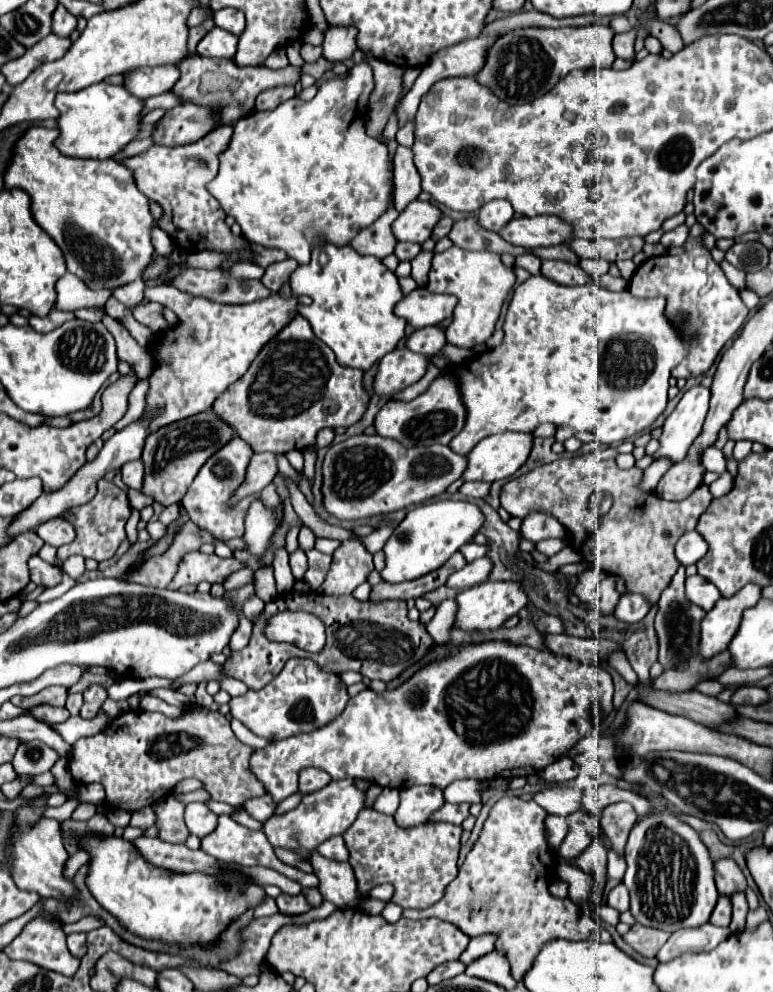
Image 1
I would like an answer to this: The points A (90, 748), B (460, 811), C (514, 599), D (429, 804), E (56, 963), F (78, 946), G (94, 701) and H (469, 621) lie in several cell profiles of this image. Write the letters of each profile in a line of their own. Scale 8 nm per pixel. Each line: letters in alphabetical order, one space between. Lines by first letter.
A
B
C H
D
E
F
G

